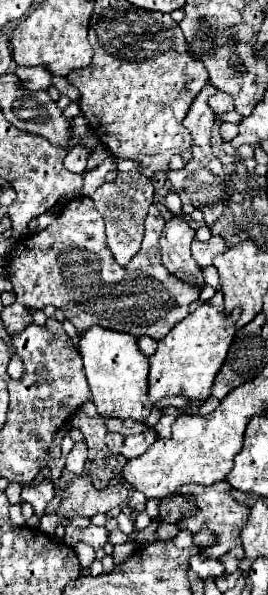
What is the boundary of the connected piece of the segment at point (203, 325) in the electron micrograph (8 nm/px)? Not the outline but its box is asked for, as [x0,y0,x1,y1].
[149,305,235,403]

